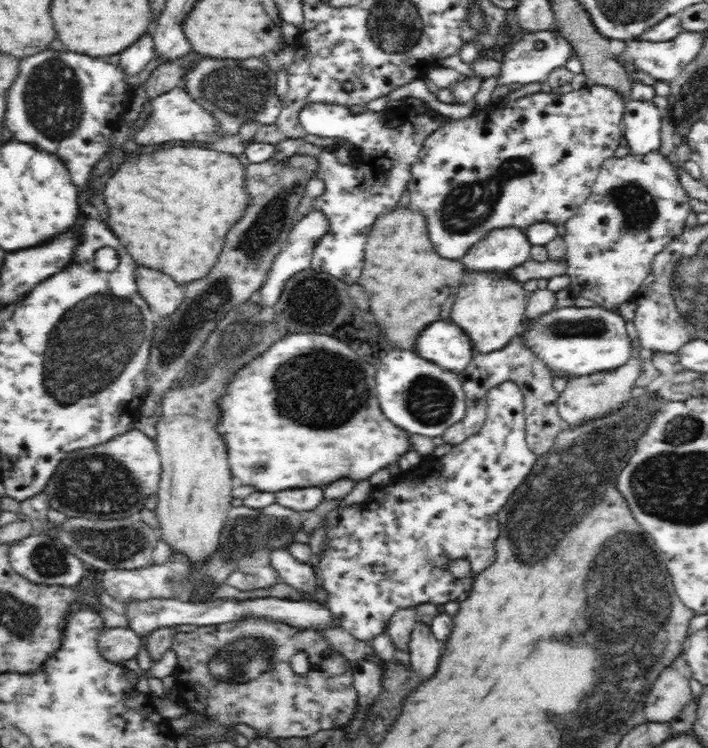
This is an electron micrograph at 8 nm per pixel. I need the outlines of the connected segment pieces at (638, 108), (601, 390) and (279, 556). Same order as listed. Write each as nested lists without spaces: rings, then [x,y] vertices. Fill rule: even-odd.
[[[629,101],[622,113],[622,139],[632,158],[656,152],[661,145],[660,115],[652,102]]]
[[[628,300],[623,302],[616,308],[617,312],[623,317],[626,323],[626,333],[631,339],[632,352],[628,362],[608,372],[598,372],[590,374],[588,376],[576,376],[576,378],[570,378],[567,380],[566,388],[564,392],[559,394],[558,408],[560,415],[564,417],[567,425],[576,426],[584,420],[590,420],[598,415],[602,415],[614,408],[618,408],[622,404],[622,400],[628,400],[631,394],[628,394],[628,388],[630,384],[634,384],[634,378],[638,376],[640,372],[640,363],[642,363],[641,356],[645,355],[643,348],[636,346],[636,334],[634,334],[634,328],[632,328],[632,310],[634,310],[634,302]]]
[[[287,548],[269,552],[269,561],[278,574],[278,580],[308,594],[316,588],[314,570],[309,563],[298,560]]]

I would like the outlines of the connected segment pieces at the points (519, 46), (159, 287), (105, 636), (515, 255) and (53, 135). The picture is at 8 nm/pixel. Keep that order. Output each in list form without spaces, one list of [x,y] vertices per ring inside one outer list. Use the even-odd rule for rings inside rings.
[[[555,21],[552,28],[524,34],[522,39],[511,46],[502,60],[502,72],[500,74],[502,78],[500,78],[498,84],[519,82],[523,85],[529,82],[544,82],[554,70],[565,67],[572,57],[576,57],[576,49]]]
[[[142,266],[138,268],[138,281],[140,293],[158,319],[172,320],[176,310],[186,300],[184,284],[178,284],[176,280],[172,280],[172,276],[164,272],[148,270]]]
[[[115,627],[103,630],[100,635],[100,648],[105,656],[116,664],[134,658],[143,647],[141,636],[132,627]]]
[[[492,229],[468,248],[461,263],[466,266],[466,273],[505,271],[526,262],[530,247],[522,229]]]
[[[42,48],[22,58],[22,68],[8,96],[6,128],[16,142],[32,144],[58,157],[72,172],[74,184],[80,186],[96,180],[100,160],[113,156],[116,132],[124,128],[124,116],[132,112],[136,90],[120,63],[78,52]]]

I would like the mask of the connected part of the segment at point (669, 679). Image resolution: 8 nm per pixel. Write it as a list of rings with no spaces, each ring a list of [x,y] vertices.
[[[683,657],[667,666],[649,690],[644,706],[646,721],[668,722],[691,697],[689,679],[692,678]]]

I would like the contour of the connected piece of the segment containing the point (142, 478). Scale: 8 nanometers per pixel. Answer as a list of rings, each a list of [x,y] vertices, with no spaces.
[[[134,429],[107,443],[70,452],[44,492],[50,499],[51,509],[69,518],[121,519],[137,515],[146,507],[148,499],[158,494],[162,476],[163,463],[157,442],[142,430]]]

